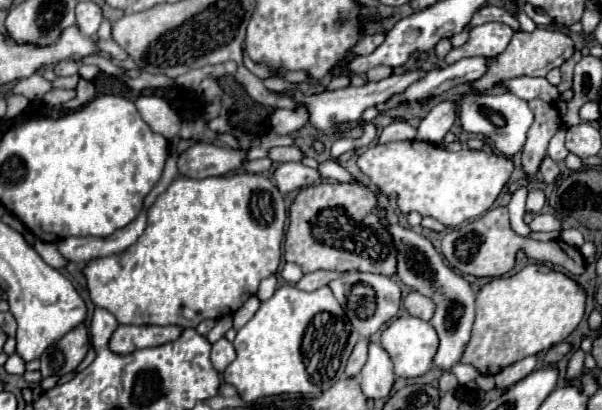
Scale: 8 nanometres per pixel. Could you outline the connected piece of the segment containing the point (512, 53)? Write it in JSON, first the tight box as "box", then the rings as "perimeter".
{"box":[471,27,574,93],"perimeter":[[[538,27],[532,33],[524,33],[524,31],[514,31],[512,43],[506,47],[506,51],[502,51],[496,59],[490,61],[488,73],[476,81],[471,83],[471,88],[479,93],[488,91],[494,83],[504,81],[504,79],[512,79],[512,77],[522,77],[522,75],[530,75],[530,77],[546,77],[546,73],[554,67],[560,67],[566,59],[570,59],[574,53],[574,41],[562,33],[560,29],[542,29]]]}

